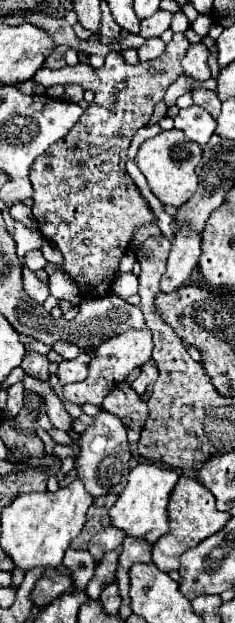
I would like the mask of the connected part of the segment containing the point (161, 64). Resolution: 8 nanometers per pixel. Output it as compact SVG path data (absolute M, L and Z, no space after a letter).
M175 34L173 40L167 44L165 52L159 58L147 60L147 62L137 62L135 66L125 62L123 50L111 50L105 56L103 68L93 68L89 64L65 66L61 70L41 68L33 76L33 82L37 82L45 88L51 88L53 82L73 82L73 84L79 84L83 88L91 88L93 94L95 94L89 108L81 114L79 124L75 124L63 140L55 142L47 150L47 154L39 156L35 160L35 164L31 166L31 172L29 172L29 178L31 178L31 184L33 184L33 202L35 202L31 210L33 210L33 216L37 220L37 228L63 254L63 264L47 262L45 270L47 270L47 274L65 272L71 280L75 280L83 298L85 298L85 294L89 298L109 296L111 284L113 284L113 280L119 272L119 262L121 262L123 254L129 250L133 236L135 236L135 230L139 226L157 222L155 212L149 208L141 190L135 186L135 182L131 180L131 176L125 170L127 148L131 144L133 134L139 128L147 126L149 118L153 116L155 104L165 96L167 88L179 78L179 74L183 74L181 58L185 56L187 46L189 46L189 42L187 42L185 34Z

